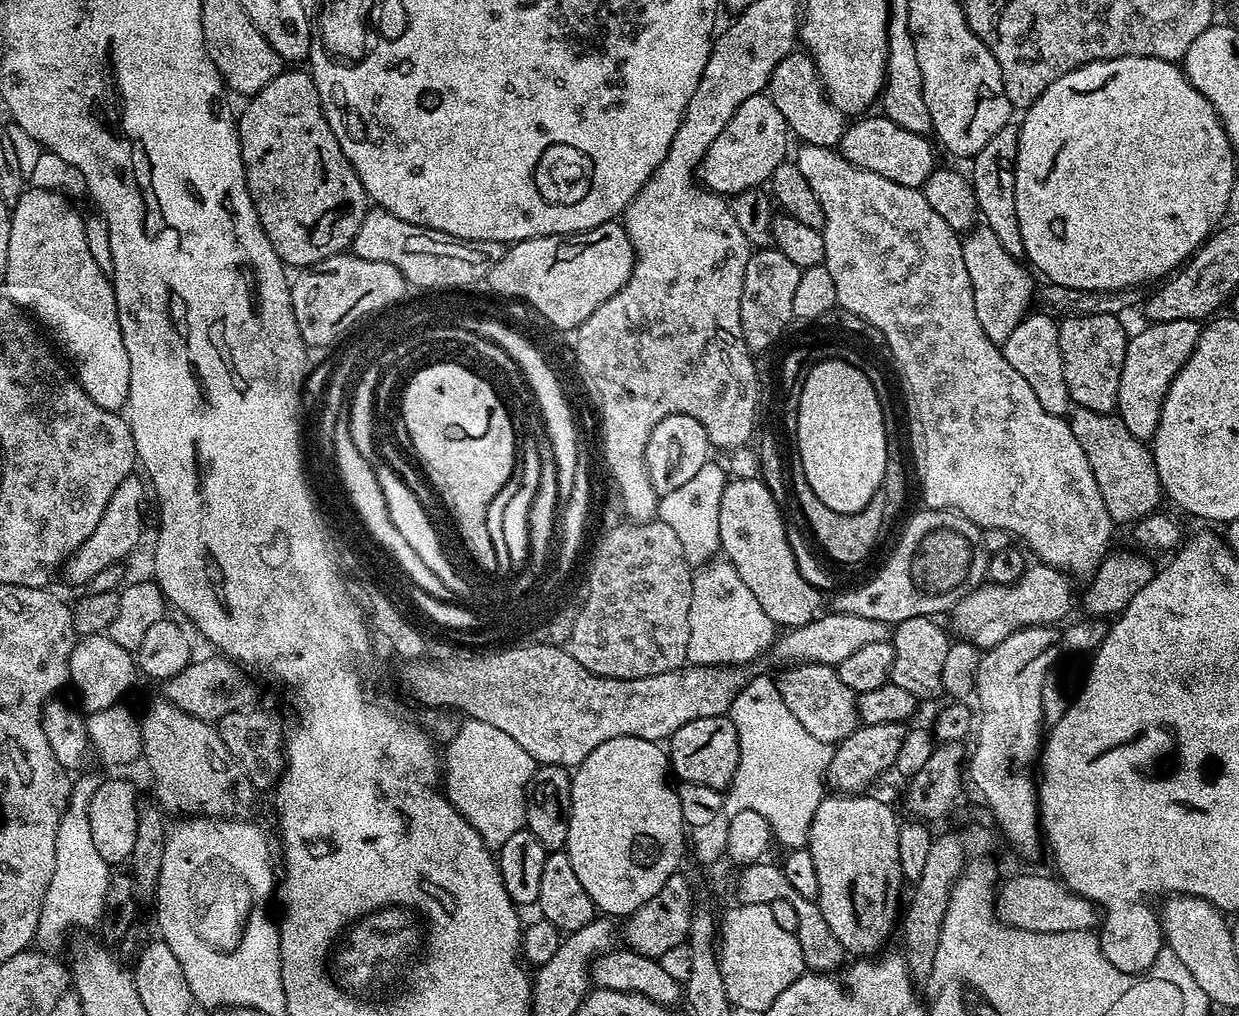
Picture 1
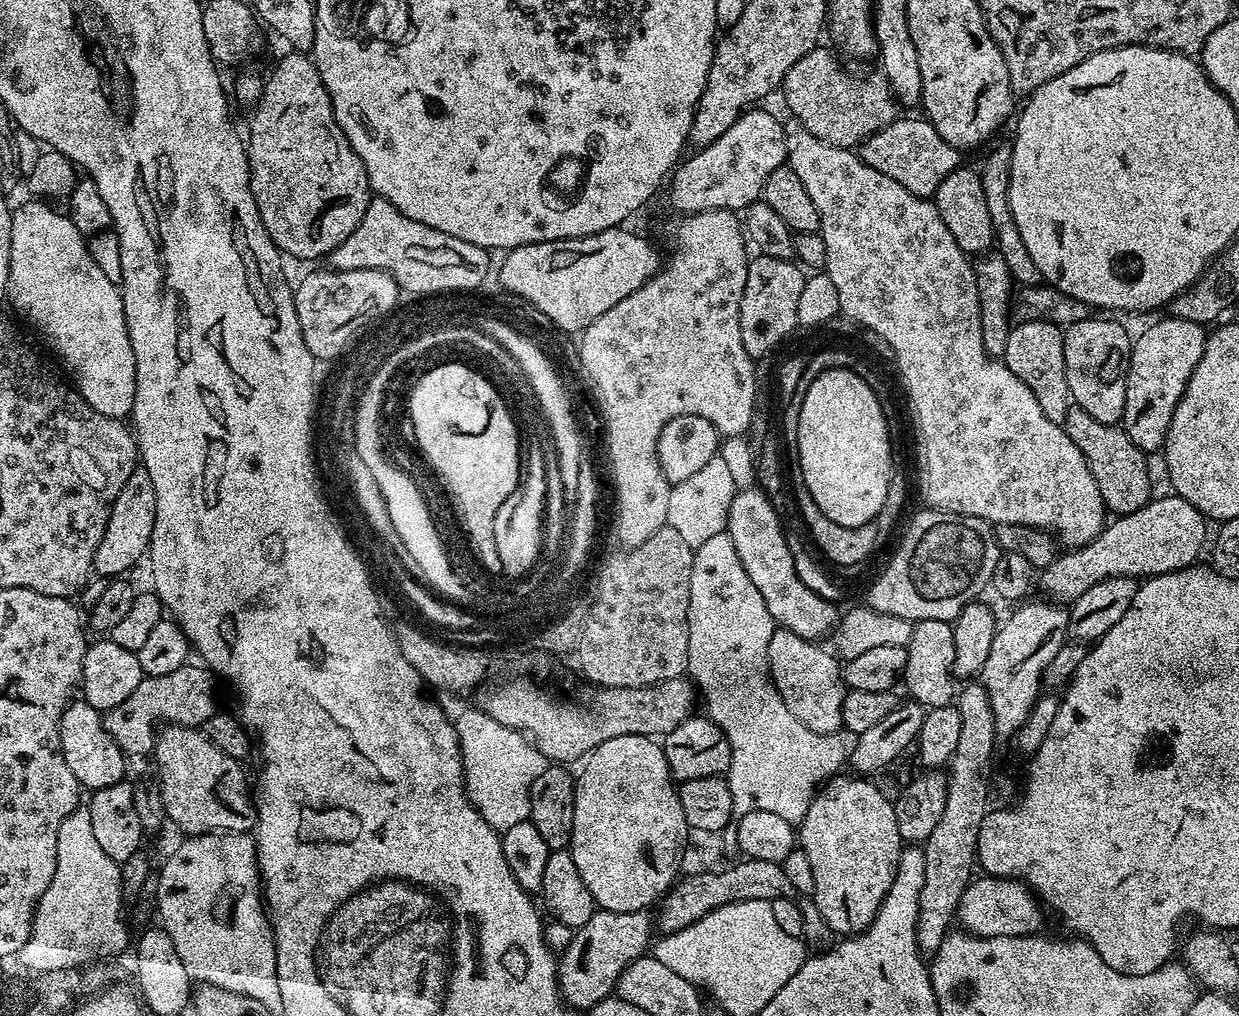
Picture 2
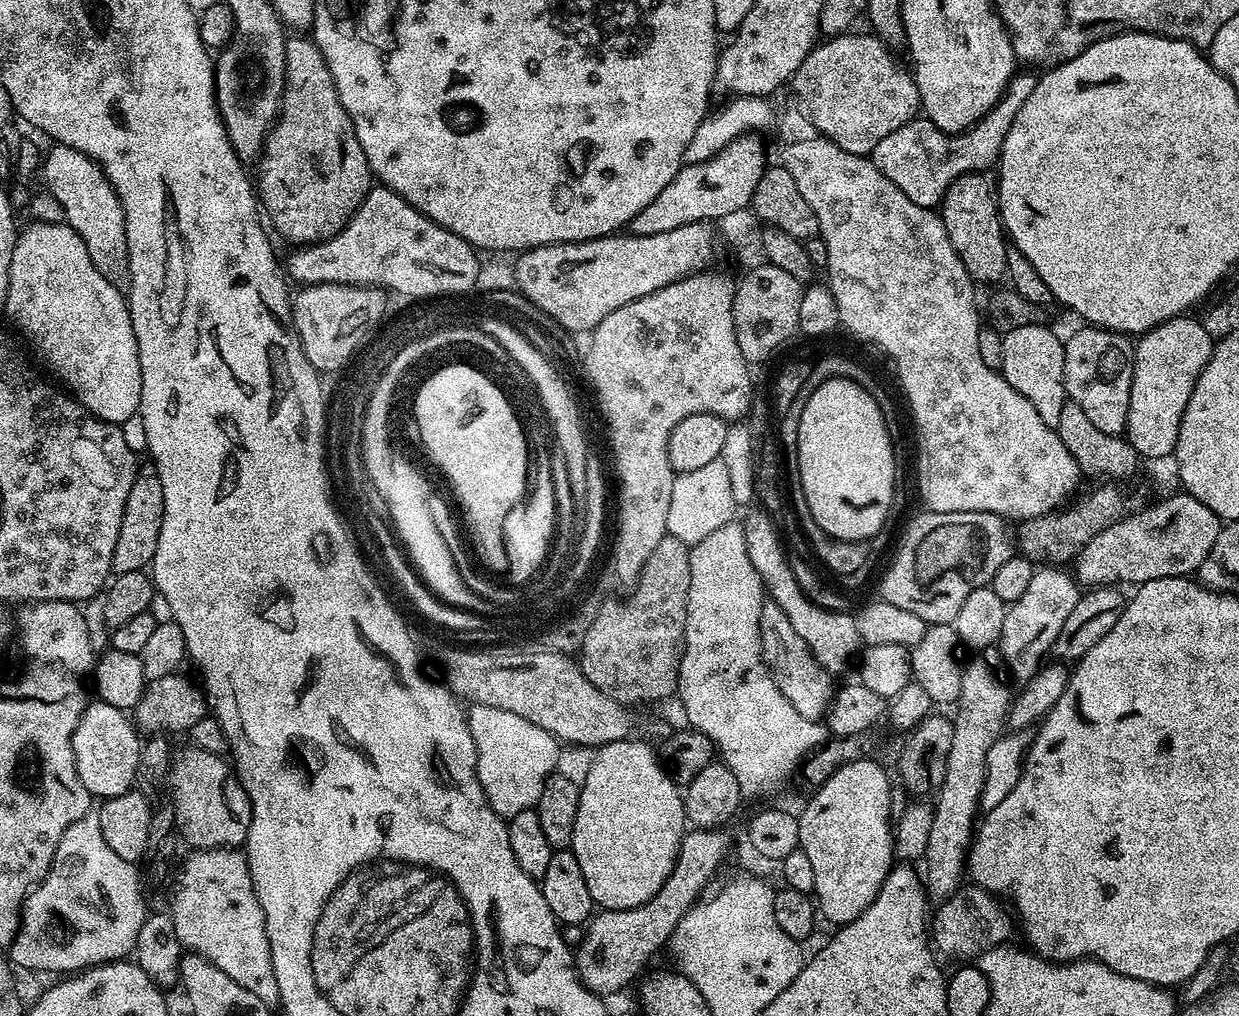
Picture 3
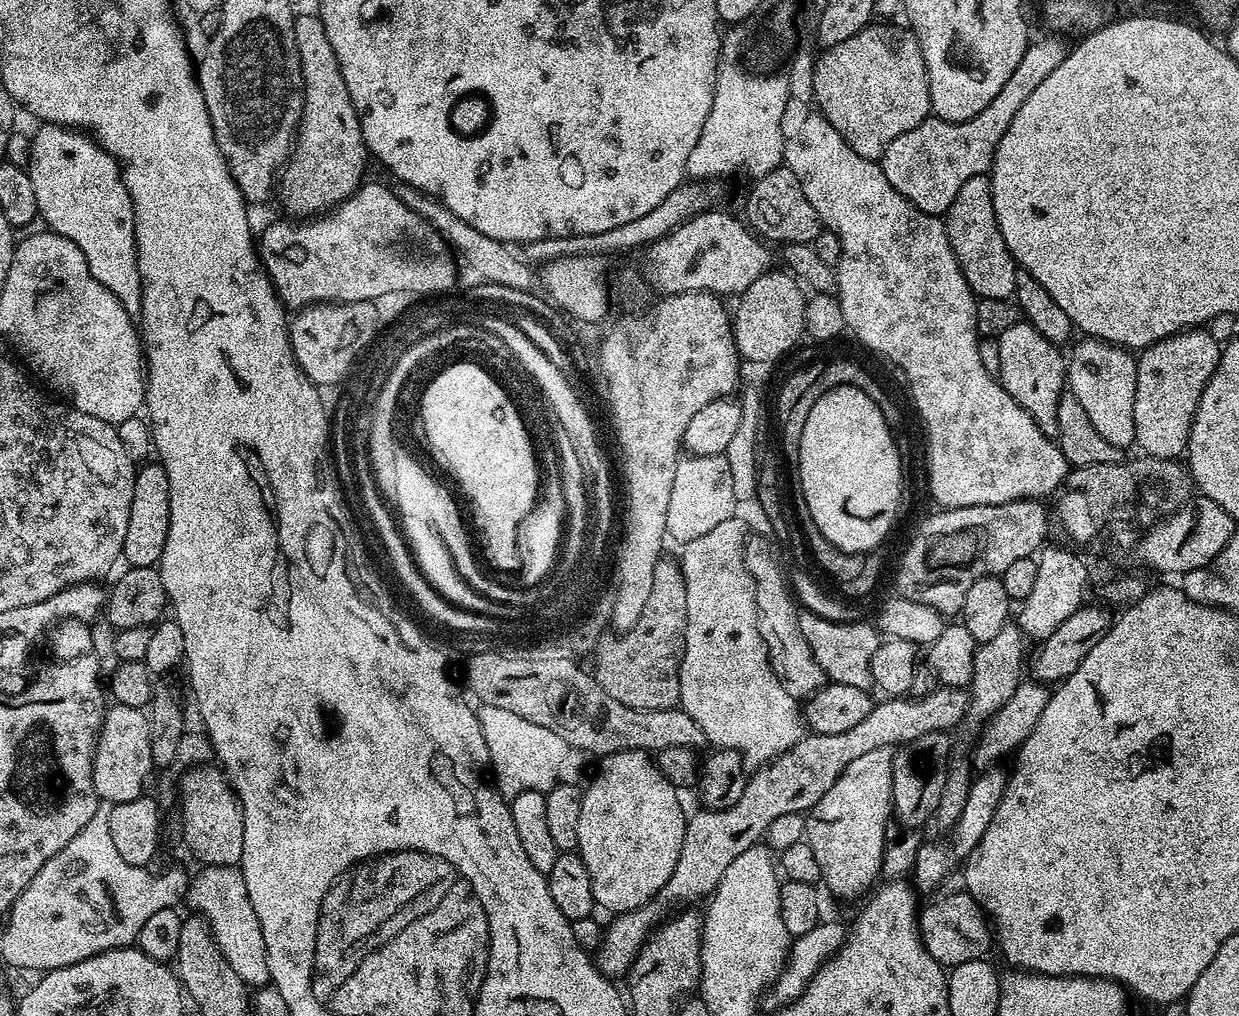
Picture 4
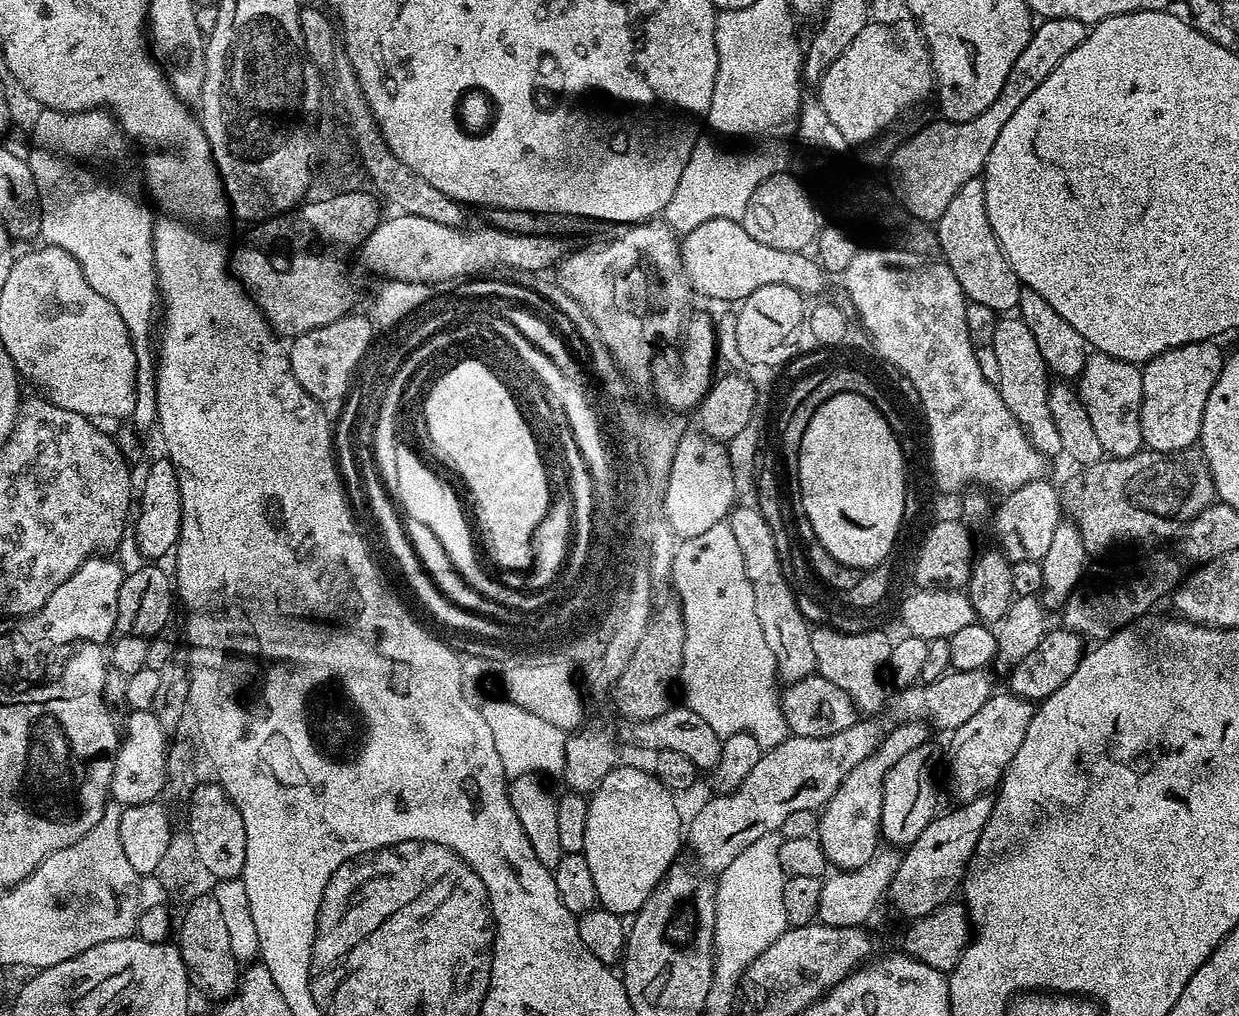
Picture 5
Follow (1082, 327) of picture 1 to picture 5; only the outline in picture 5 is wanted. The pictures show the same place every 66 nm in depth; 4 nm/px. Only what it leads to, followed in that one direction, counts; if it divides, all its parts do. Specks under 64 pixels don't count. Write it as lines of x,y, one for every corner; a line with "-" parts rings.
1093,351
1078,377
1078,391
1102,450
1112,458
1130,458
1144,448
1142,438
1142,371
1105,352

